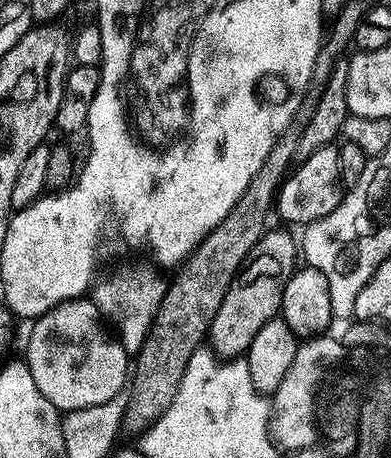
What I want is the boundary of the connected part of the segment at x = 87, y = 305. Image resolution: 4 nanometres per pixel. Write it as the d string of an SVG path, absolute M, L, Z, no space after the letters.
M71 298L34 320L25 360L41 393L60 412L97 406L126 386L131 361L118 338L105 331L99 308L90 298Z

